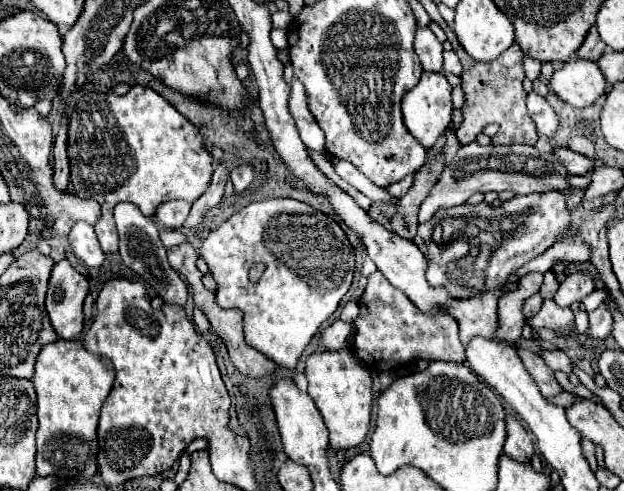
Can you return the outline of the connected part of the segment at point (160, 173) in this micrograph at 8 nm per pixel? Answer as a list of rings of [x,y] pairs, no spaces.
[[[133,85],[129,89],[129,93],[123,95],[123,97],[113,95],[113,93],[97,93],[97,91],[83,93],[81,99],[77,101],[77,105],[73,107],[71,117],[69,117],[69,149],[67,151],[69,151],[69,161],[71,161],[71,175],[69,175],[69,179],[71,179],[73,193],[77,197],[81,197],[81,199],[95,199],[95,201],[101,203],[101,221],[95,225],[95,233],[97,233],[97,239],[99,239],[101,249],[105,253],[117,253],[117,239],[119,237],[117,237],[117,229],[115,229],[115,223],[113,223],[113,207],[117,203],[121,203],[121,201],[135,203],[141,209],[141,213],[145,213],[147,217],[153,217],[155,215],[155,209],[161,203],[165,203],[165,201],[171,201],[171,199],[183,199],[183,201],[189,201],[189,203],[197,201],[205,193],[205,189],[209,187],[211,175],[213,175],[213,157],[207,151],[205,141],[203,141],[203,135],[199,133],[199,129],[189,119],[185,119],[171,103],[167,103],[159,93],[155,93],[151,87],[143,87],[143,85]]]

